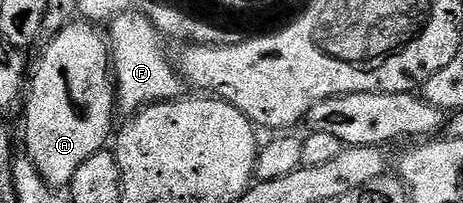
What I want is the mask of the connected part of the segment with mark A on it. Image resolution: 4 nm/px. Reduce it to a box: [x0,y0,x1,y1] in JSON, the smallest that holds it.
[22,19,118,187]

